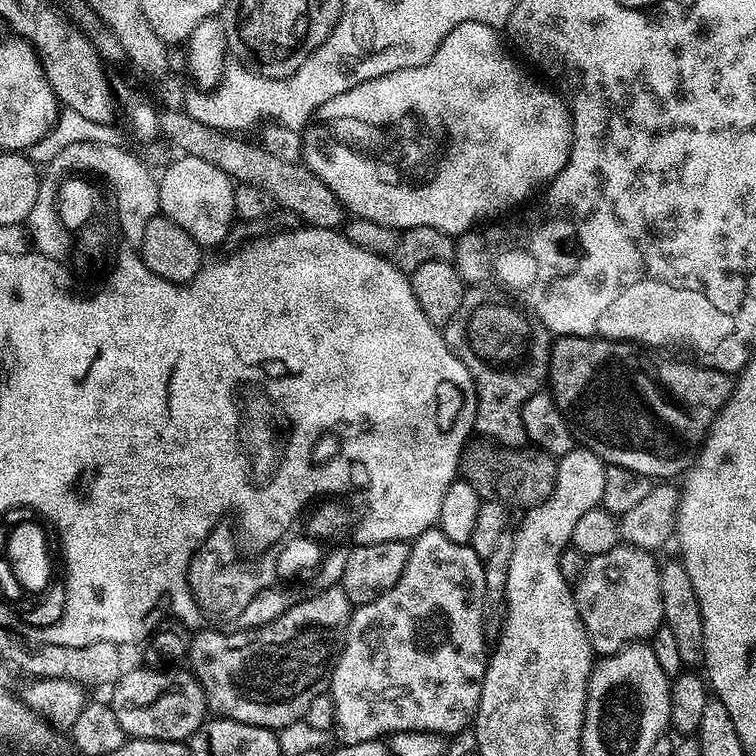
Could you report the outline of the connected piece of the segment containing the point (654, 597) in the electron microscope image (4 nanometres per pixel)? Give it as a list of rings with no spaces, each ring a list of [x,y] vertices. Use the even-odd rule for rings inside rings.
[[[621,543],[615,548],[606,550],[606,554],[591,557],[584,567],[584,573],[574,584],[576,609],[588,640],[592,643],[593,653],[601,657],[620,652],[630,644],[647,641],[664,623],[662,610],[662,586],[660,585],[660,564],[647,548],[634,548],[630,544]]]

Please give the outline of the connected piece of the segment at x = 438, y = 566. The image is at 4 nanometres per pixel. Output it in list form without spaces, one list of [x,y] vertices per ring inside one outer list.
[[[438,530],[424,532],[411,541],[408,561],[396,584],[377,600],[359,605],[348,617],[342,647],[330,672],[337,729],[390,728],[449,734],[473,723],[489,658],[484,652],[484,565],[472,547],[450,542]]]

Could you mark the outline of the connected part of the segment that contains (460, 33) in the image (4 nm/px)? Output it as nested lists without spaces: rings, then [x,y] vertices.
[[[466,22],[450,30],[436,53],[422,66],[370,78],[330,98],[317,109],[318,120],[344,124],[345,138],[356,144],[356,152],[347,152],[344,148],[332,148],[336,144],[332,136],[320,136],[316,140],[318,147],[328,148],[324,156],[332,160],[323,182],[341,205],[352,211],[353,217],[378,222],[387,228],[430,226],[449,238],[456,238],[461,232],[469,231],[475,220],[487,221],[499,217],[496,216],[499,212],[507,213],[523,205],[523,200],[536,187],[547,185],[563,170],[572,149],[569,105],[563,95],[560,97],[534,77],[527,76],[508,57],[509,49],[504,49],[496,36],[499,36],[497,29]]]

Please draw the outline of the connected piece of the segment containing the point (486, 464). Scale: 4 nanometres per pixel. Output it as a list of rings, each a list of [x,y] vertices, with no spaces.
[[[487,438],[469,439],[460,452],[460,467],[458,469],[459,479],[465,480],[480,495],[481,501],[498,500],[505,506],[512,504],[524,504],[531,506],[541,504],[554,490],[556,481],[557,457],[546,454],[535,446],[525,446],[522,448],[505,448],[502,444],[497,444]]]

